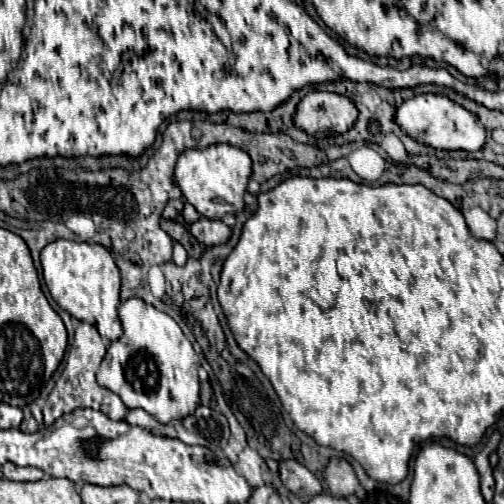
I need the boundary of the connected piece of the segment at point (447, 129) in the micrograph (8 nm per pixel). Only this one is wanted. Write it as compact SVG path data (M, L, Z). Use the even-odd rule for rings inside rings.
M420 94L414 96L412 100L406 100L398 110L396 110L396 122L400 128L416 138L422 144L430 144L432 148L440 150L468 150L476 152L478 148L484 148L486 144L486 128L478 124L478 118L474 112L462 108L454 100L446 96L436 96L436 94Z

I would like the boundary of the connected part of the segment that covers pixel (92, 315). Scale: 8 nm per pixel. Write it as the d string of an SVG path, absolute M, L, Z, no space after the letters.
M54 240L44 246L40 260L48 292L62 310L70 312L76 320L96 326L106 342L118 340L122 336L122 324L118 320L120 270L108 248L88 242Z

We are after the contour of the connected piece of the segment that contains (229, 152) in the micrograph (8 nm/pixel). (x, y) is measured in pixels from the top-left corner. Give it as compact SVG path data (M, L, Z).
M214 144L204 150L184 150L174 168L174 182L180 188L182 198L190 202L204 218L222 218L224 214L236 214L244 208L244 192L250 174L252 160L244 150L230 144Z

